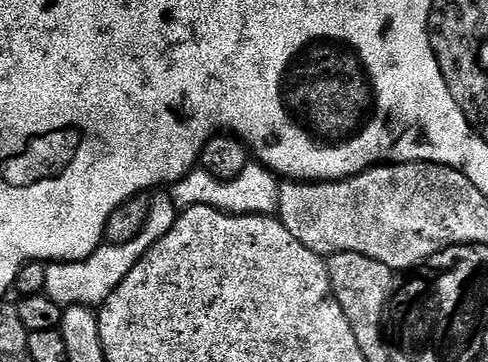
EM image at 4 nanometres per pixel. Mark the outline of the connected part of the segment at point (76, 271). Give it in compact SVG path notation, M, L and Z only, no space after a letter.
M156 192L151 195L148 223L142 228L142 232L138 232L138 236L134 236L134 240L121 246L101 244L89 258L83 258L77 262L54 262L46 265L44 293L48 298L54 300L54 304L58 304L62 308L69 306L99 308L103 306L104 301L114 292L114 288L118 288L118 284L122 284L122 280L126 280L126 276L130 276L130 268L134 268L134 264L138 264L138 260L142 260L142 256L146 256L148 249L154 244L158 244L158 240L162 240L162 236L166 236L166 232L170 232L174 213L172 214L171 204L160 194L163 193Z

